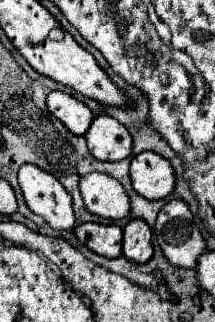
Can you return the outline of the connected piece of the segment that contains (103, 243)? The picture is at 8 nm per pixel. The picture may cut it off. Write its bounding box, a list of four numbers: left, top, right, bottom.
[75,223,123,257]

